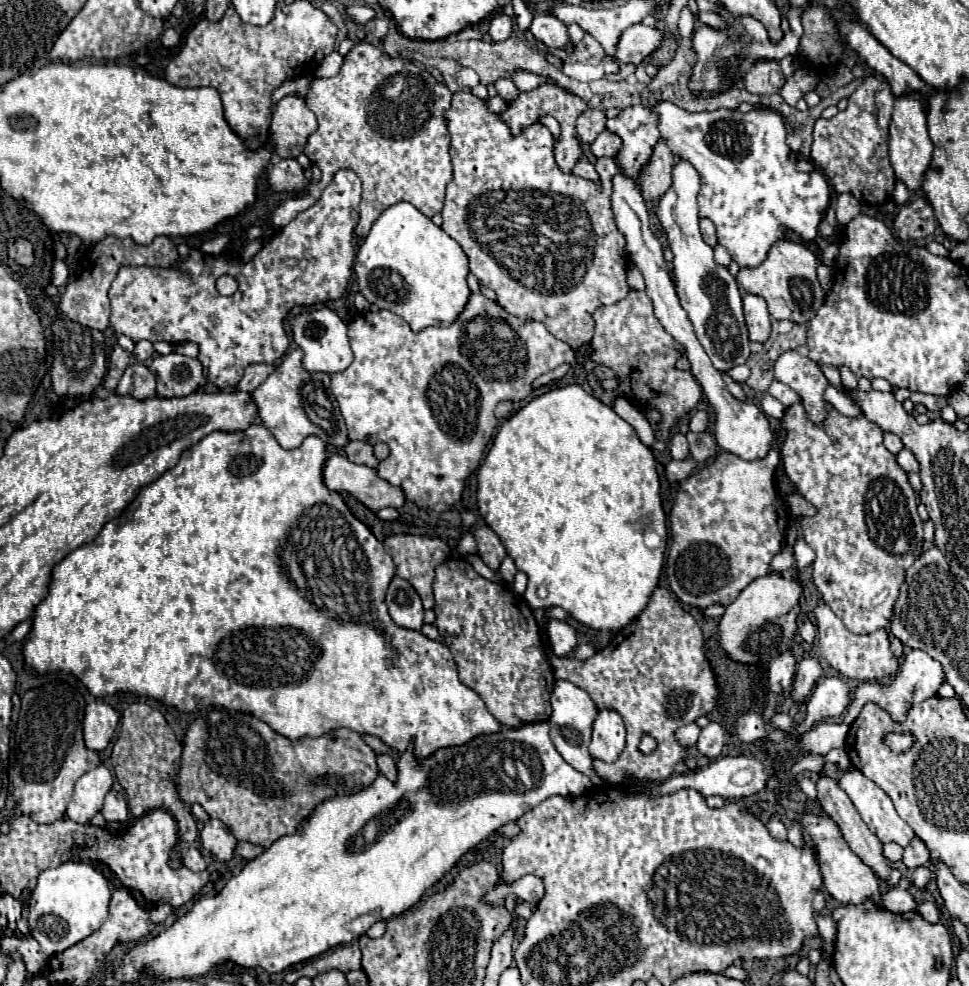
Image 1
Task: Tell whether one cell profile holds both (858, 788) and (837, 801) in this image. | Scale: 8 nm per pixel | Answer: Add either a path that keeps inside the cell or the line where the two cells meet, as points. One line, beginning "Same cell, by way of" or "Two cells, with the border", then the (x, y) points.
Two cells, with the border (838, 780), (841, 789), (845, 790), (845, 793), (847, 793), (853, 805), (857, 808), (863, 821), (883, 844)

